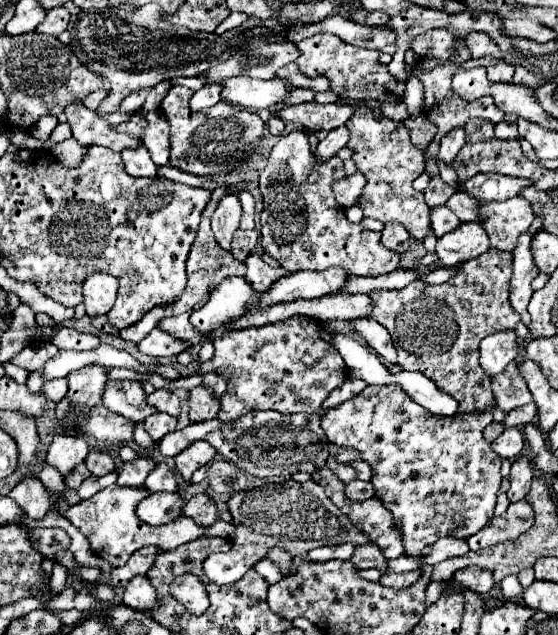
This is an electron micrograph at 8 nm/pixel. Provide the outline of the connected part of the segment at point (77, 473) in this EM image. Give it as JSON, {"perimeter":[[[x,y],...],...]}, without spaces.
{"perimeter":[[[82,462],[82,466],[76,466],[76,468],[72,468],[68,474],[64,474],[64,482],[66,482],[66,486],[68,488],[78,488],[86,478],[88,478],[88,474],[92,474],[88,468],[86,468],[86,464]]]}

